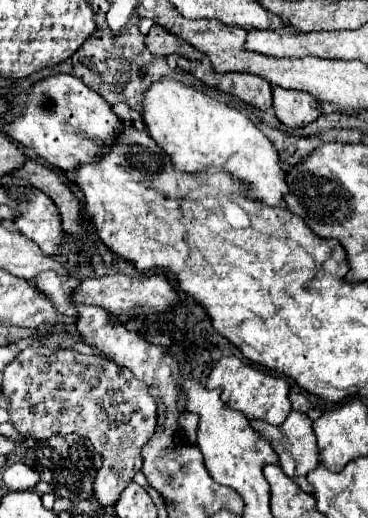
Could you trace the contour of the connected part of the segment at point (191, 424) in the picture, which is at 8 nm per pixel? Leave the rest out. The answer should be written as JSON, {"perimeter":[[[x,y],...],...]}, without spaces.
{"perimeter":[[[186,411],[182,412],[178,418],[181,431],[190,444],[196,444],[198,422],[199,416],[197,414]]]}

